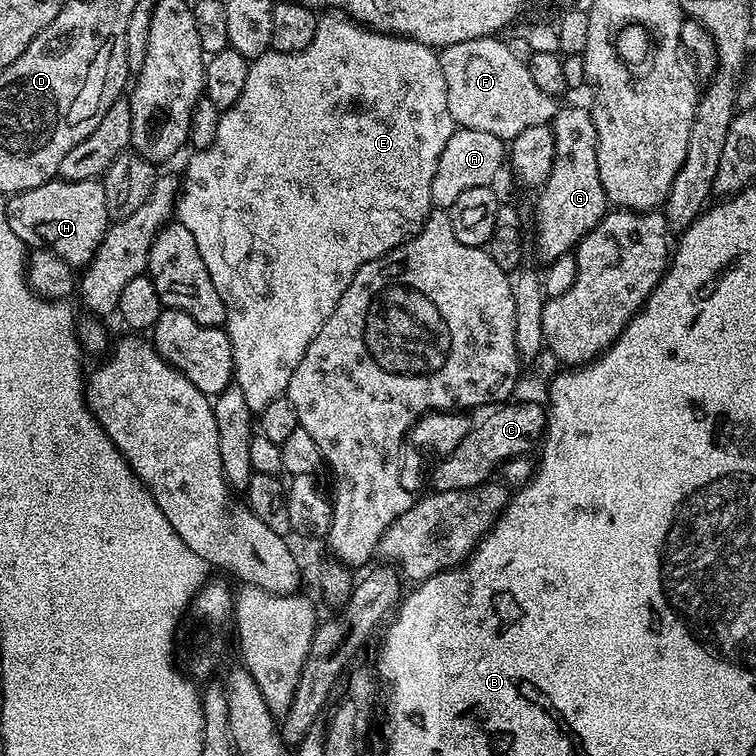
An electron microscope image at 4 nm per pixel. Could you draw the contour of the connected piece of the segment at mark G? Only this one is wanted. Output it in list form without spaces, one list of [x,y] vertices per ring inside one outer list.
[[[560,106],[550,123],[554,134],[554,164],[536,200],[536,248],[548,262],[573,251],[587,232],[599,228],[600,219],[610,208],[608,195],[602,190],[602,178],[598,178],[598,150],[591,111],[587,107]]]

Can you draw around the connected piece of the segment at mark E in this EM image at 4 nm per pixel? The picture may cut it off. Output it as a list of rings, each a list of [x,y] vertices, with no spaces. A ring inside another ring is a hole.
[[[343,14],[321,15],[316,22],[314,42],[310,42],[310,46],[306,46],[306,50],[298,50],[297,52],[269,50],[266,54],[259,56],[257,60],[249,63],[246,87],[243,88],[242,95],[238,98],[238,102],[234,102],[232,108],[226,108],[220,112],[220,121],[218,122],[217,134],[214,135],[214,142],[211,142],[206,149],[191,153],[192,157],[189,158],[188,165],[184,168],[184,176],[182,175],[182,187],[178,193],[174,216],[179,224],[186,226],[186,230],[190,230],[190,235],[193,236],[194,243],[198,246],[198,254],[202,254],[202,262],[206,262],[206,270],[210,270],[210,278],[213,280],[215,288],[218,289],[218,294],[222,294],[222,302],[226,306],[226,331],[232,347],[234,382],[242,390],[242,398],[246,398],[246,406],[250,406],[252,413],[258,414],[262,410],[266,410],[266,406],[270,406],[270,402],[274,402],[274,398],[287,393],[290,378],[294,374],[294,370],[298,370],[298,362],[302,362],[302,354],[306,354],[310,342],[318,334],[318,330],[322,330],[326,318],[330,318],[330,314],[334,314],[342,294],[346,294],[346,286],[350,286],[356,271],[366,262],[385,256],[388,252],[393,252],[409,236],[414,236],[420,231],[424,220],[434,208],[430,198],[430,182],[434,182],[434,170],[438,170],[438,158],[442,158],[442,149],[445,148],[450,134],[456,131],[457,127],[458,125],[452,120],[446,102],[446,78],[442,74],[437,49],[428,48],[422,42],[411,40],[405,36],[388,36],[384,32],[373,32],[371,28],[365,28],[363,24],[357,24],[355,20],[350,20]]]

